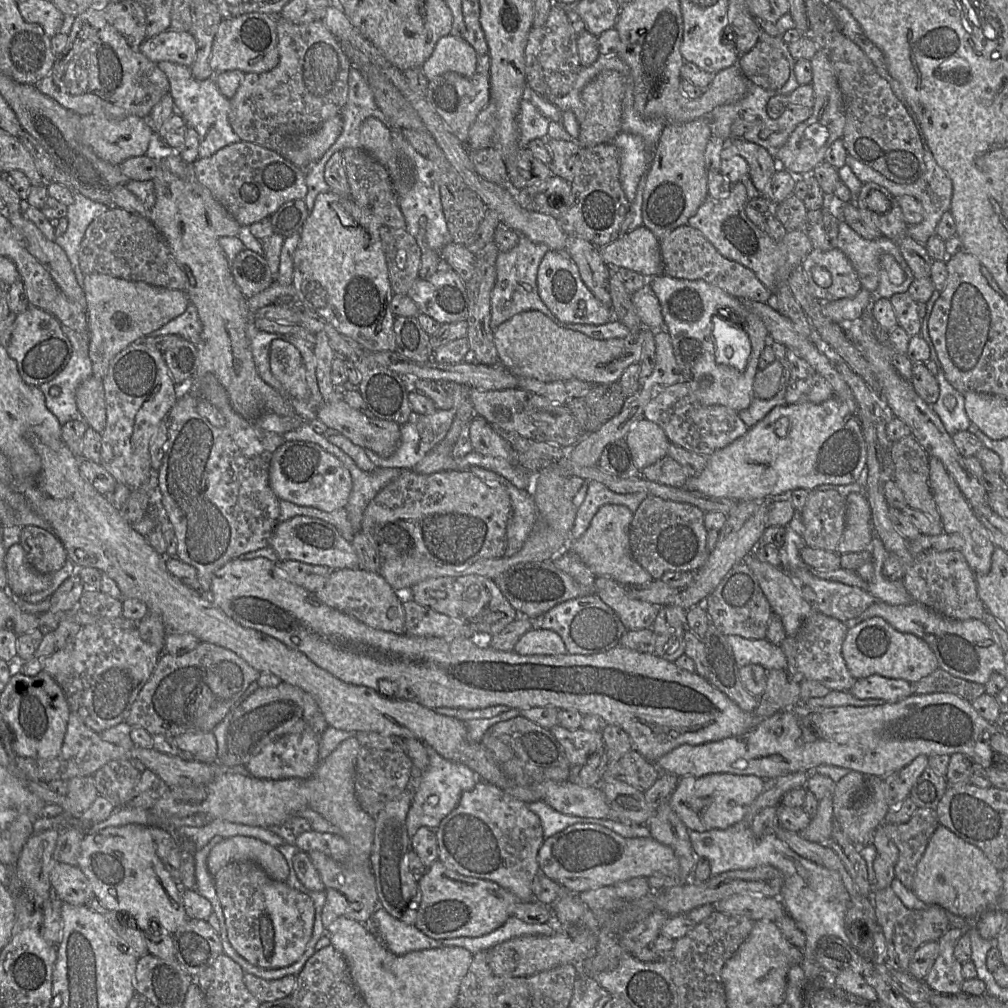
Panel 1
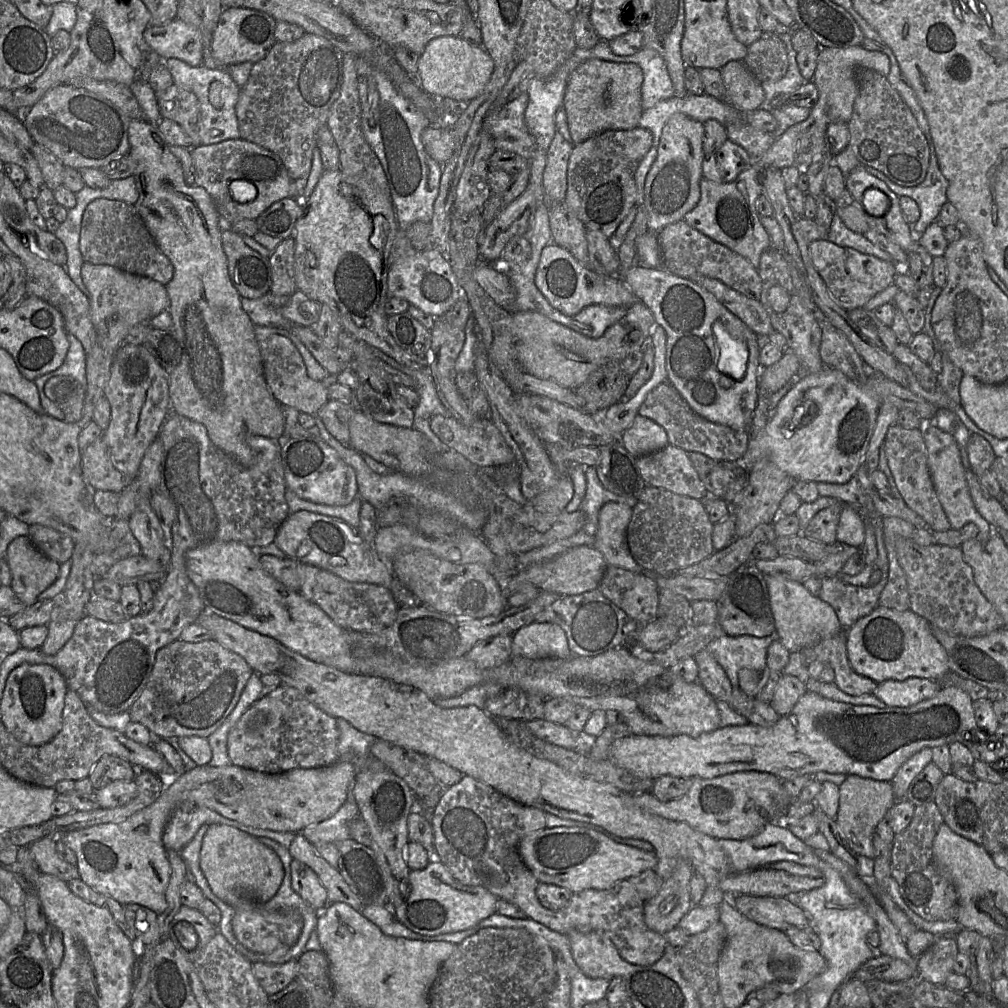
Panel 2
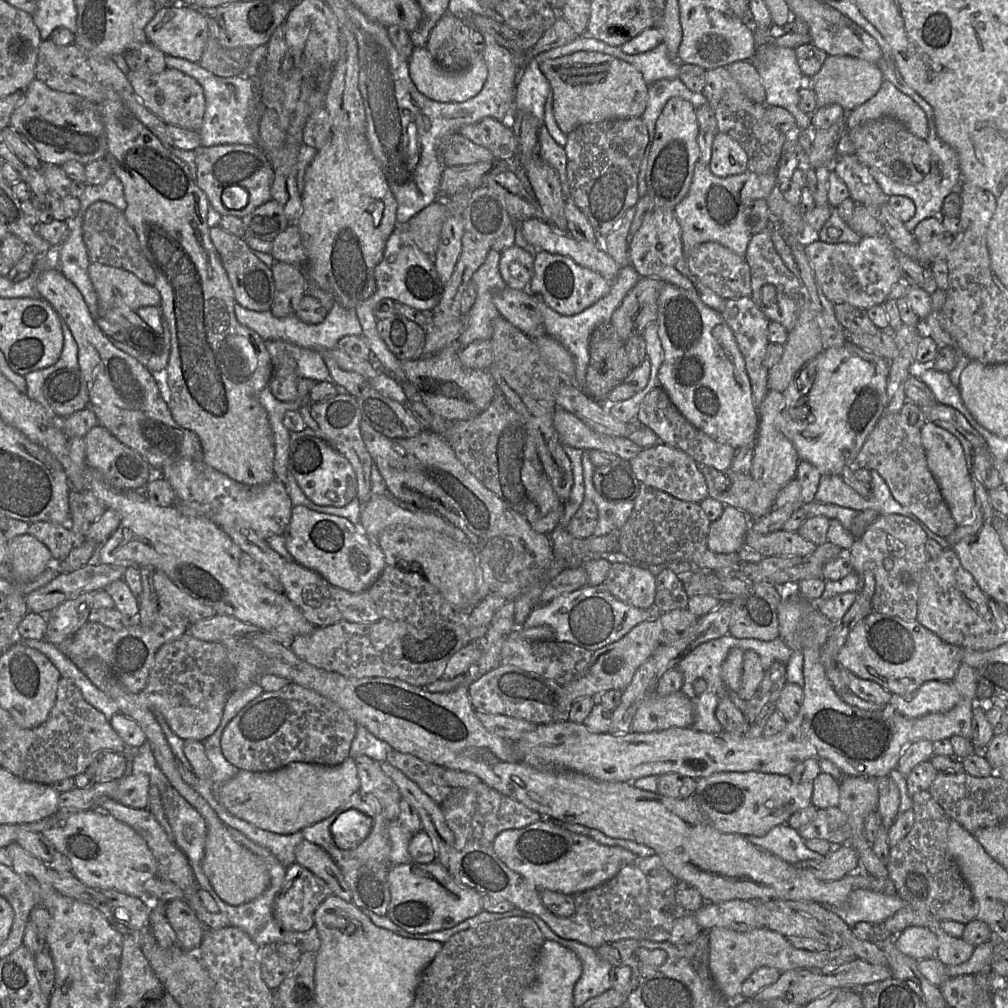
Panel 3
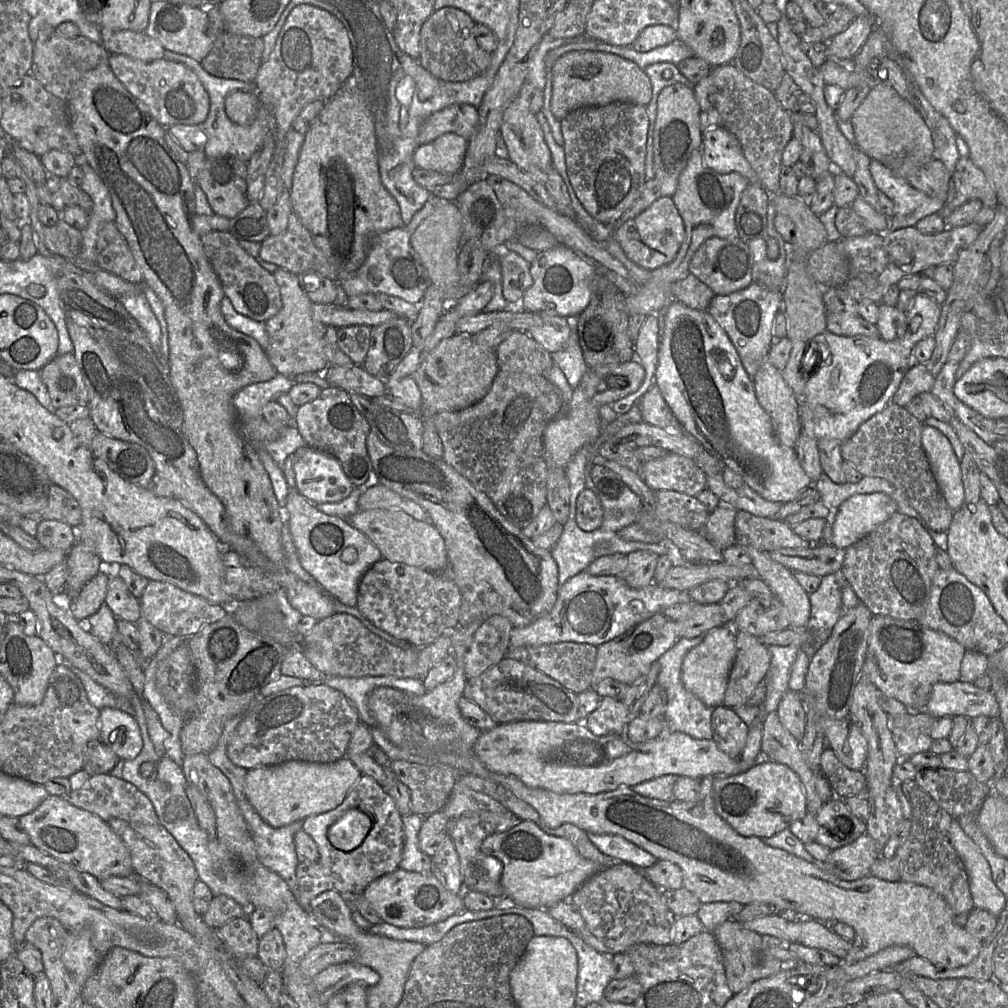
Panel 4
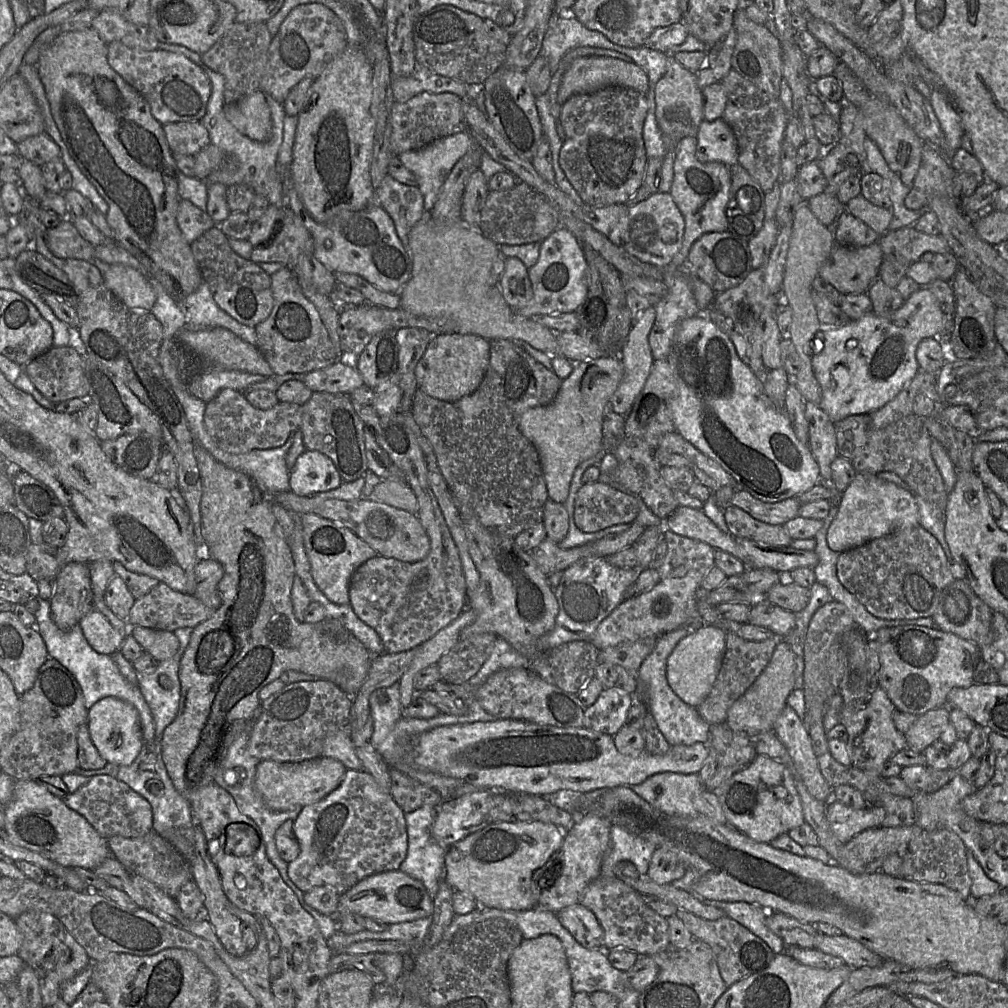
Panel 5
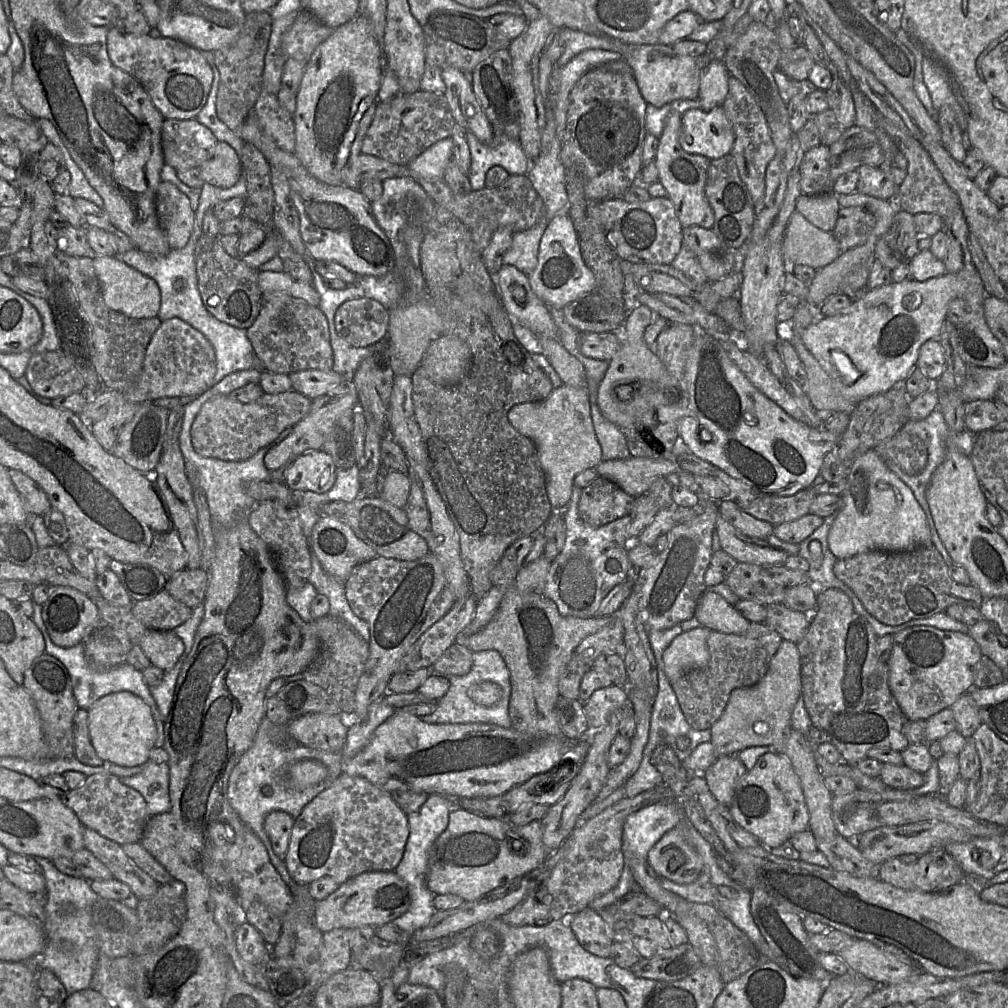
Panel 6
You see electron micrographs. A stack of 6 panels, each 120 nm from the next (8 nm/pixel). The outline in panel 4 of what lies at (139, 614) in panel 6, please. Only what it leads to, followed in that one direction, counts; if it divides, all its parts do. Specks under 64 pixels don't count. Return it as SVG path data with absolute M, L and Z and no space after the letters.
M150 580L145 587L139 603L141 618L168 636L190 638L204 625L215 623L227 614L221 605L211 604L204 598L186 592L172 584L153 580Z

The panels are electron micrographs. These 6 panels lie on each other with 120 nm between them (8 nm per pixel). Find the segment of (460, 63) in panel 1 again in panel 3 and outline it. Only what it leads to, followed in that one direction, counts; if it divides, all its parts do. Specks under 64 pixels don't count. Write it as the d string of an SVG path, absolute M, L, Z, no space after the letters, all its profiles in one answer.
M425 46L414 47L408 60L409 75L420 93L438 102L465 102L480 93L488 76L488 69L481 53L475 62L463 72L449 72L442 69L431 57Z

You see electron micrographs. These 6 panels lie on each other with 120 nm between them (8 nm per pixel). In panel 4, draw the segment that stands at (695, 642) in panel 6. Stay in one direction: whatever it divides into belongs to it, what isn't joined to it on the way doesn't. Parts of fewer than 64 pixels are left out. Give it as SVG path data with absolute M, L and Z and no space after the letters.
M732 625L708 631L701 643L692 648L683 659L681 679L686 690L697 696L708 707L720 706L724 700L736 654L736 638Z

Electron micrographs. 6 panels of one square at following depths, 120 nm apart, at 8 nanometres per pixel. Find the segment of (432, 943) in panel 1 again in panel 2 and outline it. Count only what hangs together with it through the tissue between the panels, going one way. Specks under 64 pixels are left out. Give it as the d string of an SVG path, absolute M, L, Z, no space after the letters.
M367 905L361 909L361 913L369 921L371 921L376 926L378 926L380 930L386 935L393 937L403 937L407 939L420 940L420 941L443 941L443 940L429 940L429 936L427 935L418 936L416 932L407 928L404 924L402 924L395 918L392 910L388 905Z

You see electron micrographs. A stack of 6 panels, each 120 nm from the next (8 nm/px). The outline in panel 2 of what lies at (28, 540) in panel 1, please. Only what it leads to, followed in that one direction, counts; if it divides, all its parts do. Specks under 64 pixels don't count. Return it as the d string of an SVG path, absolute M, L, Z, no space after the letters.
M32 524L29 525L28 537L37 549L57 563L71 560L74 542L69 536L47 526Z

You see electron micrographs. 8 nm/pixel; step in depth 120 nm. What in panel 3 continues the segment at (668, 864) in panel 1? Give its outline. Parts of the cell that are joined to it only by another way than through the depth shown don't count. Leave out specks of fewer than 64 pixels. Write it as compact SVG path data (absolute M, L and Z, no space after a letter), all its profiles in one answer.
M547 818L521 829L499 833L493 841L493 849L503 863L537 890L572 896L609 881L626 865L638 865L638 857L632 852L618 846L599 844L590 837L556 826Z

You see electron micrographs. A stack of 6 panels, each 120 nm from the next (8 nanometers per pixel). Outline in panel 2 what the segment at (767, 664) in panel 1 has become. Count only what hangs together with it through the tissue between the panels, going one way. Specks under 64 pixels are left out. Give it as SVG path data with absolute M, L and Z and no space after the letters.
M776 632L766 637L722 634L709 642L705 649L723 668L732 689L738 689L739 670L749 668L762 673L766 668L768 647L775 639Z

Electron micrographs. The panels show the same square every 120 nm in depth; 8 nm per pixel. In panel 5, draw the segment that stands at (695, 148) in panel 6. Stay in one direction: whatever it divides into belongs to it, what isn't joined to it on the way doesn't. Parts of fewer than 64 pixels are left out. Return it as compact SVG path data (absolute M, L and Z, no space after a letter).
M722 119L703 120L696 135L698 161L717 162L730 167L738 164L737 141L731 128Z

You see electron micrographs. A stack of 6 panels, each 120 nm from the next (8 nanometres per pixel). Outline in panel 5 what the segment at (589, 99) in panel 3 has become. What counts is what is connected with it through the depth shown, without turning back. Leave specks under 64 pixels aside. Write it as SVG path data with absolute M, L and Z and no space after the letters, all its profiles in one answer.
M605 56L580 57L571 63L562 77L558 102L563 105L573 95L593 93L608 86L626 87L647 95L649 79L646 72L634 62Z

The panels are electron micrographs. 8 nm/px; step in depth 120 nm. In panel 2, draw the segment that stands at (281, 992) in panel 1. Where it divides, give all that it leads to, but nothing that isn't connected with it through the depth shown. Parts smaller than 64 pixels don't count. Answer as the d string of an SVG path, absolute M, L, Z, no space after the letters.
M292 959L282 964L254 962L252 972L259 985L271 996L296 979L298 960Z

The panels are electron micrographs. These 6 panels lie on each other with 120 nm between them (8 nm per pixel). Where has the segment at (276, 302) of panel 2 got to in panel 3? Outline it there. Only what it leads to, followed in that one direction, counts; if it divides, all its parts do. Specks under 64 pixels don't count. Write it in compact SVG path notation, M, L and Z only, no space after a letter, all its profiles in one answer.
M335 302L327 317L319 324L308 324L295 315L282 318L275 317L270 310L253 311L237 304L234 305L234 313L237 321L247 328L255 331L264 341L283 340L295 345L323 351L337 347L338 341L347 335L362 335L362 328L357 318L355 309L347 309Z

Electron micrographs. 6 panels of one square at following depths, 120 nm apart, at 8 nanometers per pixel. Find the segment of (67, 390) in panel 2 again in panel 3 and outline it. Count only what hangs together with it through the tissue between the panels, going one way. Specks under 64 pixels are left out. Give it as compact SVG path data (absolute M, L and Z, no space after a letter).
M61 368L43 384L43 394L60 417L67 417L89 405L85 380L79 369Z

